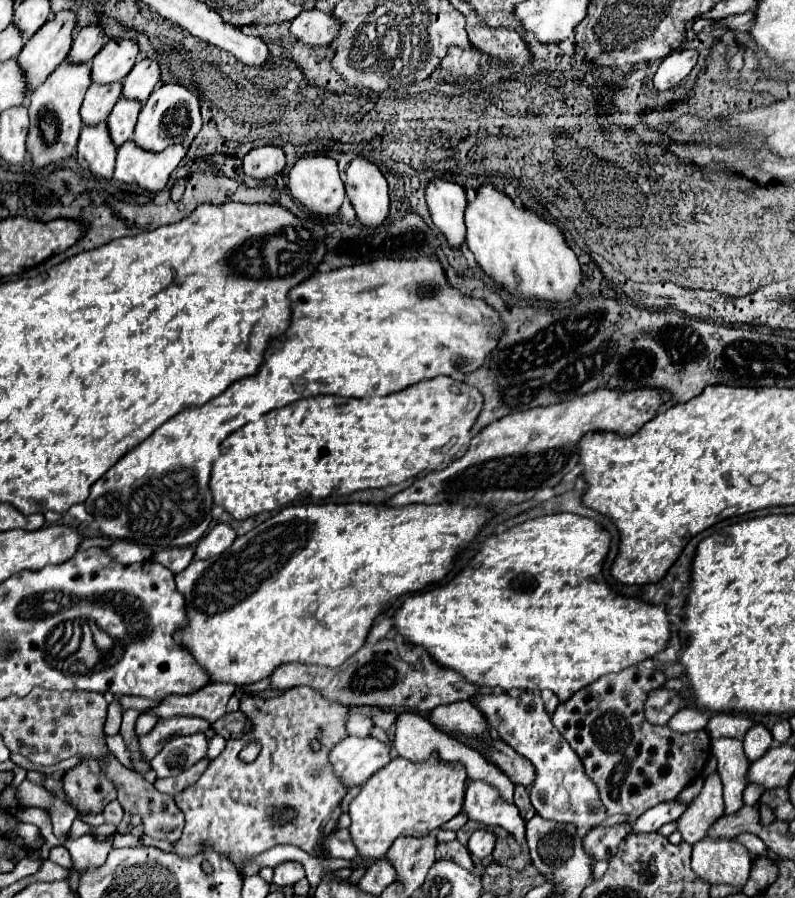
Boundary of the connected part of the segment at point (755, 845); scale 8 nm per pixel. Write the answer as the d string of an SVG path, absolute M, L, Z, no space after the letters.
M742 834L742 836L738 836L738 842L744 844L754 856L766 854L766 852L768 852L768 846L766 846L756 834Z

